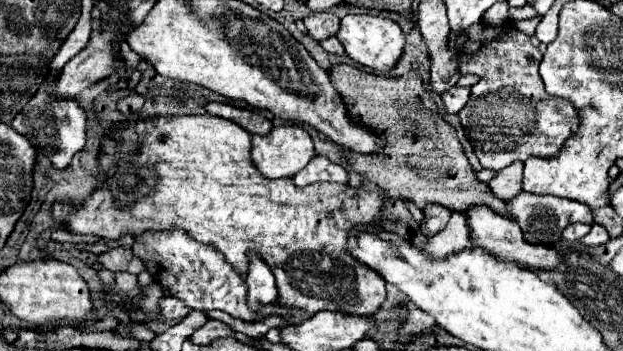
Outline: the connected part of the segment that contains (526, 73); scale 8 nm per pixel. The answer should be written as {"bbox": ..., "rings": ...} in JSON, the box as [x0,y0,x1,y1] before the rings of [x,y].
{"bbox":[459,22,579,170],"rings":[[[485,22],[469,26],[463,36],[467,40],[461,50],[461,74],[481,72],[481,86],[489,92],[479,98],[471,96],[459,112],[465,136],[481,166],[493,170],[493,158],[499,160],[499,168],[505,168],[515,160],[525,162],[529,156],[557,156],[563,142],[579,128],[579,110],[565,98],[555,98],[545,92],[539,76],[543,54],[531,44],[531,38],[513,28],[513,24],[499,28]]]}

